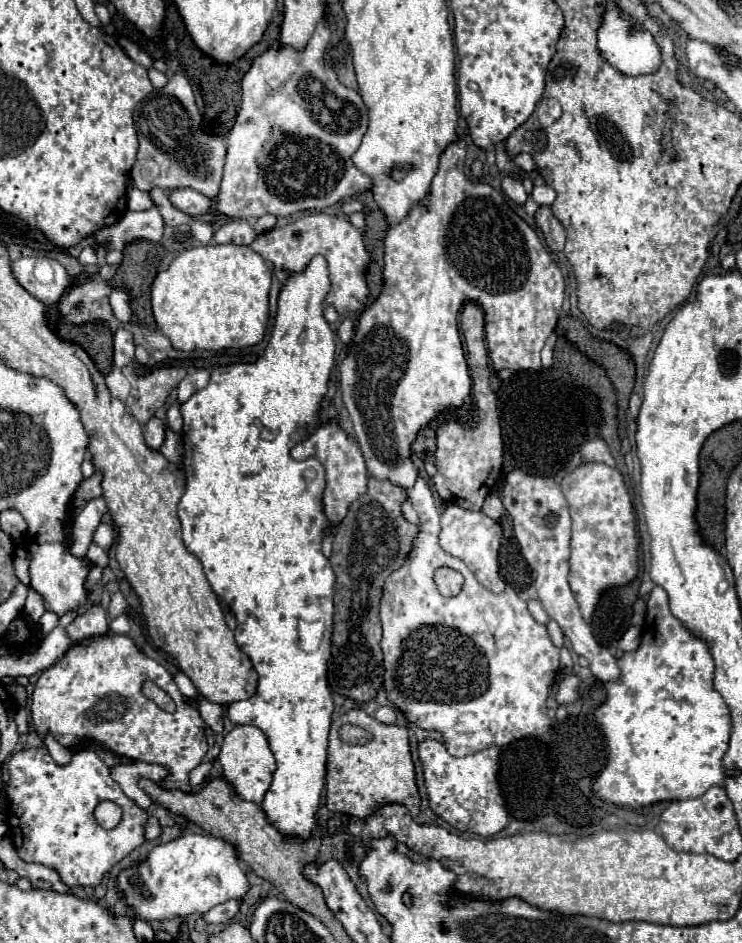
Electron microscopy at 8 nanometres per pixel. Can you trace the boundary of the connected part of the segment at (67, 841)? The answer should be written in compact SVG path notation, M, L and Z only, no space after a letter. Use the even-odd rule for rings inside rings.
M46 747L18 751L8 761L8 773L10 839L20 859L56 869L64 883L96 887L120 859L144 843L148 813L120 791L110 777L110 767L92 749L76 751L68 765L58 765ZM100 801L114 801L122 809L122 819L114 829L98 825L94 809Z

